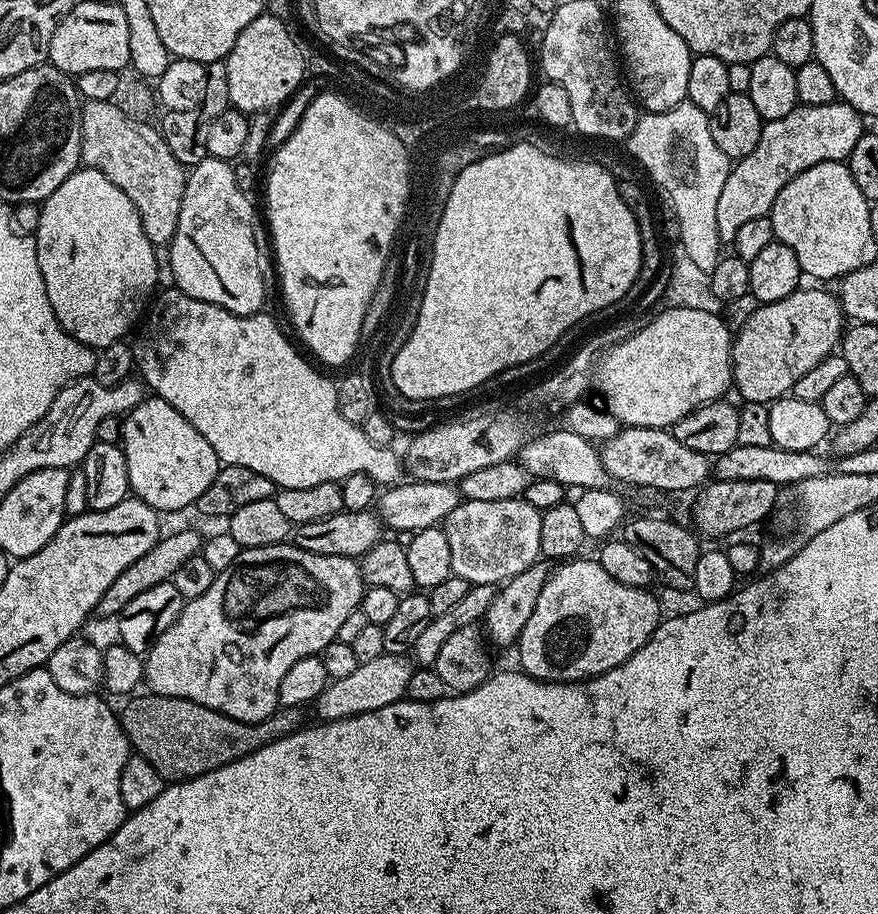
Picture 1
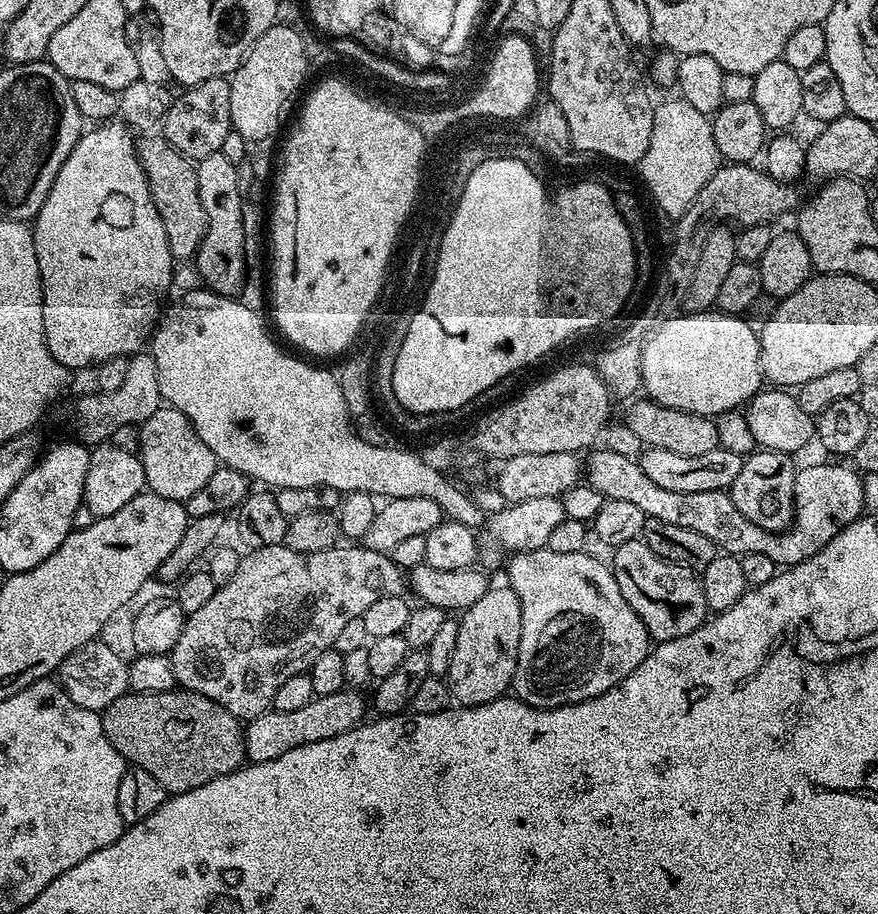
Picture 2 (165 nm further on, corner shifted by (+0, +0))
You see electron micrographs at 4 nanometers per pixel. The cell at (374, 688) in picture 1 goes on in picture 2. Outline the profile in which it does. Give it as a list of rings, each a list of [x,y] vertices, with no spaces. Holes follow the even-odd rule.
[[[345,690],[338,694],[316,696],[306,706],[298,710],[269,710],[261,716],[251,717],[244,728],[244,754],[251,763],[270,762],[270,758],[278,758],[286,754],[286,750],[294,750],[294,746],[310,746],[310,742],[322,742],[322,738],[334,738],[346,730],[356,727],[365,719],[364,700],[356,690]]]

